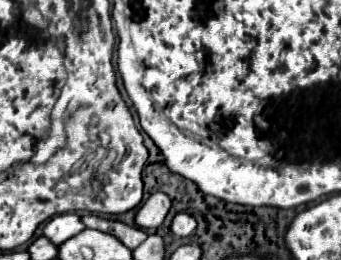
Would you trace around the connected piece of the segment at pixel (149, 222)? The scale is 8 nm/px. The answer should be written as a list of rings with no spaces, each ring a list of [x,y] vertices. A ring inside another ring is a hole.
[[[152,193],[148,201],[142,205],[142,209],[136,213],[136,225],[142,229],[154,229],[162,225],[170,207],[172,207],[172,201],[166,193]]]

